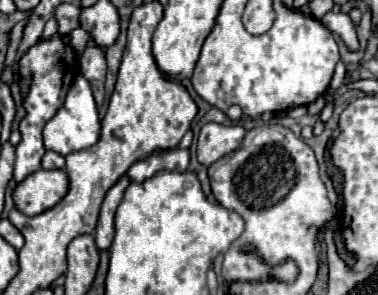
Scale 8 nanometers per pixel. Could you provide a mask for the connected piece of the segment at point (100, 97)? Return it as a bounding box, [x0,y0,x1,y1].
[80,43,106,105]

